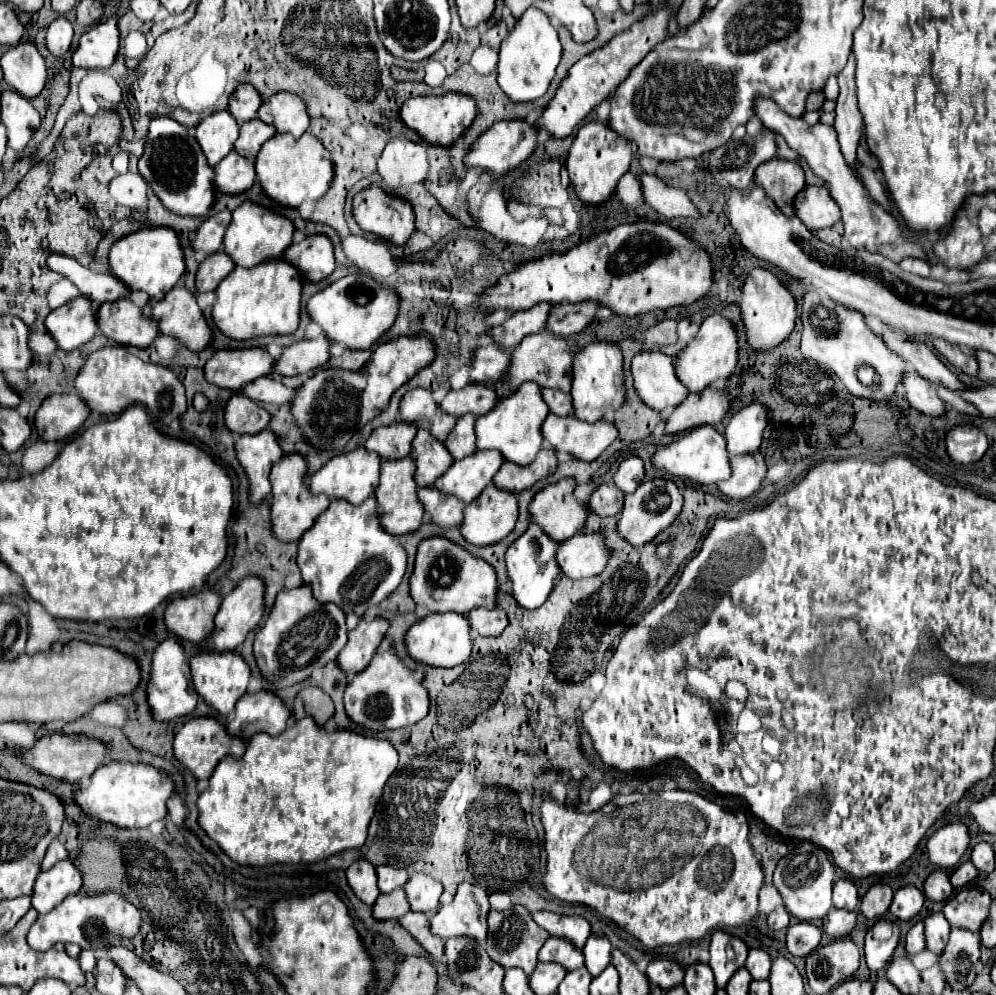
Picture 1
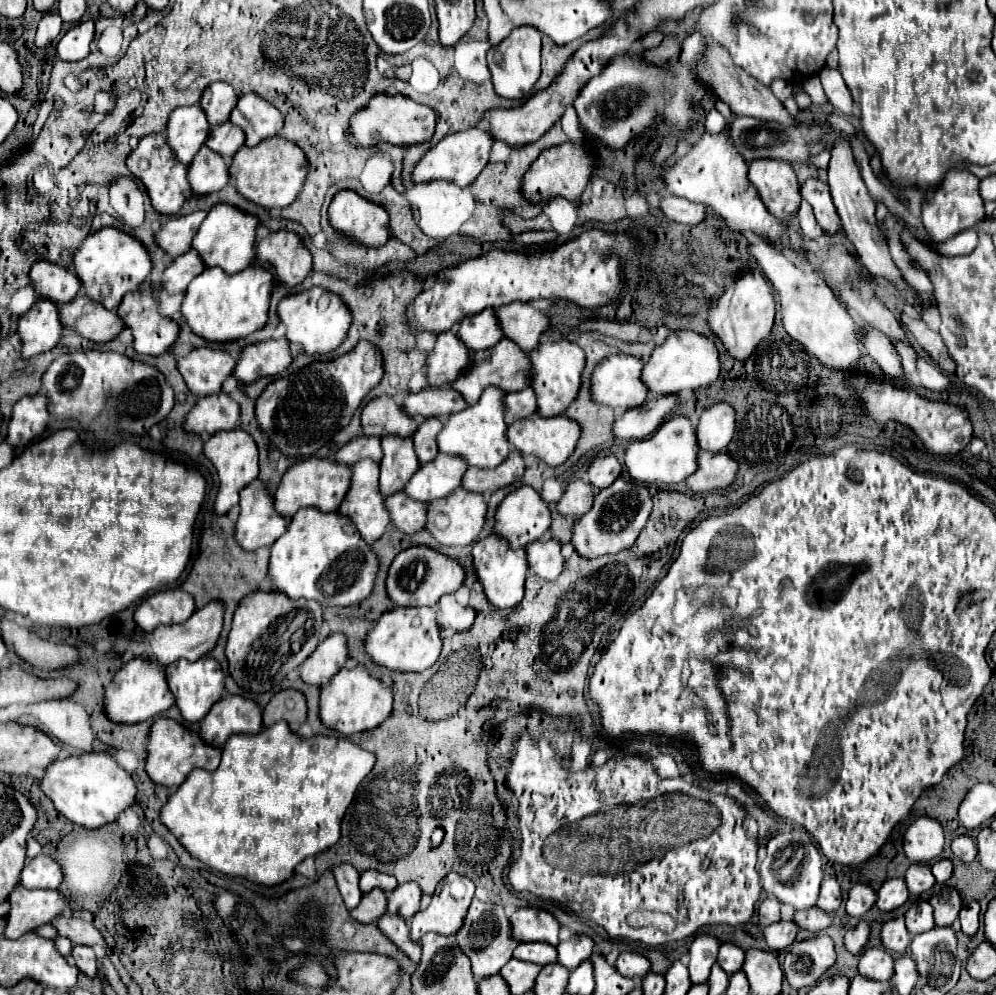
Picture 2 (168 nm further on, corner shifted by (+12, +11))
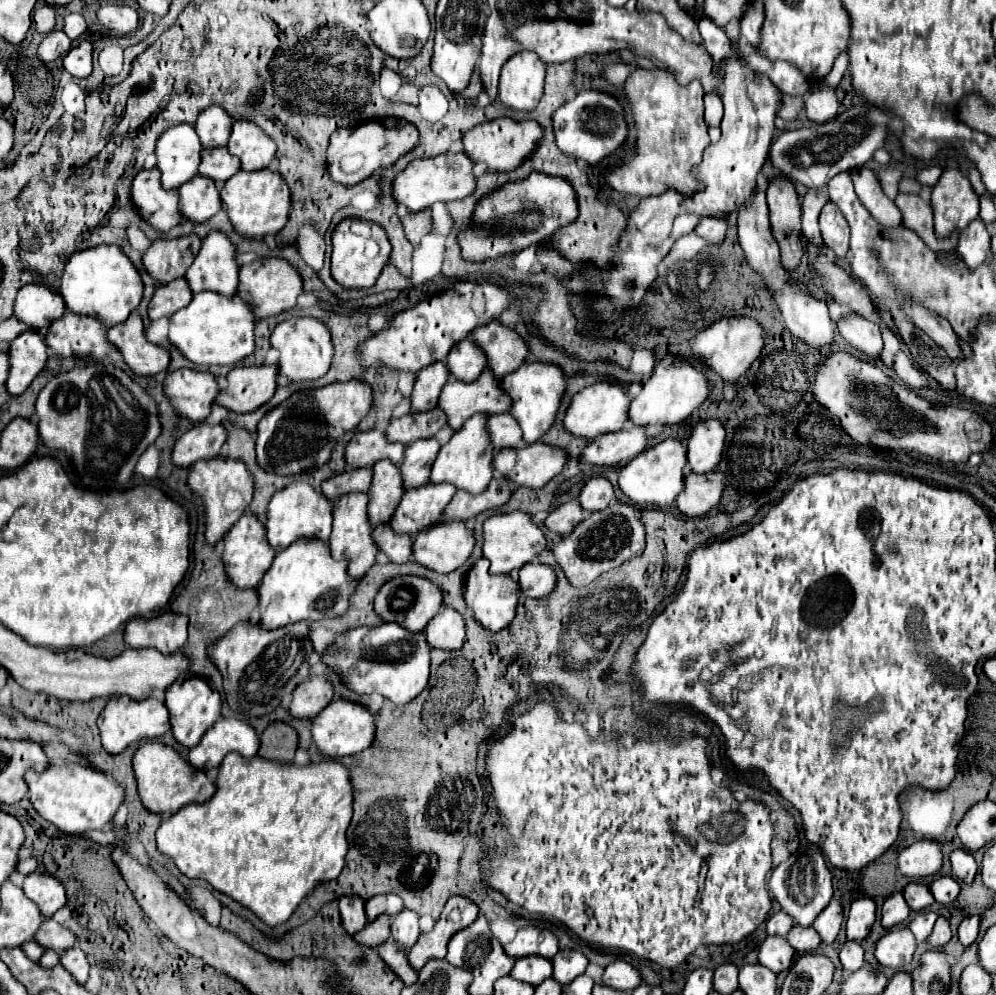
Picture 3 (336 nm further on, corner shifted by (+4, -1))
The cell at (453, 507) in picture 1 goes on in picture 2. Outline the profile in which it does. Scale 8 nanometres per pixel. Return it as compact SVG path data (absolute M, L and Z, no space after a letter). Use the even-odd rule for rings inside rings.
M403 491L387 497L385 503L389 507L389 513L393 515L395 527L399 527L401 531L415 533L427 525L427 505L429 503L415 501Z

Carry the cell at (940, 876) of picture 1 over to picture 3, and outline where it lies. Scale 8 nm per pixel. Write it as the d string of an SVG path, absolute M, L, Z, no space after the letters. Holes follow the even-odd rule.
M909 883L905 889L903 889L903 897L907 901L907 905L913 909L913 911L921 911L925 907L929 907L935 899L933 895L929 895L929 887L923 885L923 883Z

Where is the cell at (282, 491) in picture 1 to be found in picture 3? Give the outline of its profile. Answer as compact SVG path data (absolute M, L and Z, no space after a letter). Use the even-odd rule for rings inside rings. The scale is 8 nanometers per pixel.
M245 513L245 515L223 535L221 543L223 543L223 557L221 557L221 559L223 559L223 563L225 563L225 573L227 573L227 577L231 579L231 583L233 583L235 587L239 587L239 589L255 587L255 585L263 579L265 571L271 567L273 557L275 557L275 553L277 553L277 551L273 551L273 547L269 547L269 543L265 543L265 527L263 527L263 523L261 523L257 517L249 515L249 513Z

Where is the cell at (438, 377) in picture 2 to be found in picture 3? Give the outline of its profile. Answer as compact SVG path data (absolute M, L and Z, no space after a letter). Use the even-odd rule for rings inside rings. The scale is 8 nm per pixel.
M433 363L433 367L425 367L425 371L417 373L417 381L409 395L411 411L431 411L437 407L441 387L447 383L449 373L445 371L445 363Z

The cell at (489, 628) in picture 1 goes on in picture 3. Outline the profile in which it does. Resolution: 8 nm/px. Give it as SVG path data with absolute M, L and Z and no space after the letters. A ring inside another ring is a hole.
M441 609L425 627L425 639L433 649L455 651L465 639L465 621L453 609Z

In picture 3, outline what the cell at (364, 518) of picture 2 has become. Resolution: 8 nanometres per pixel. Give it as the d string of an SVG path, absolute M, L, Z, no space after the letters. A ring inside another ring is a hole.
M353 493L353 495L343 495L335 501L333 505L333 531L329 537L329 551L333 559L347 559L347 575L353 579L361 579L365 571L375 563L377 549L373 547L371 539L371 527L369 521L365 519L365 503L369 503L367 495Z

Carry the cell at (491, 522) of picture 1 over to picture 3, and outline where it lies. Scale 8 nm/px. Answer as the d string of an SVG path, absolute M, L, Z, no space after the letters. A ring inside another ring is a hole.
M441 519L441 523L417 533L413 539L413 561L431 571L449 573L469 559L473 545L473 533L465 523Z

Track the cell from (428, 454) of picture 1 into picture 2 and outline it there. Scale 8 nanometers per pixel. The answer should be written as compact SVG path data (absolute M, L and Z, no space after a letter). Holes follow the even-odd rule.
M385 435L381 439L383 459L381 459L381 495L389 497L409 483L409 479L419 469L419 457L415 453L413 439L401 439L399 435Z

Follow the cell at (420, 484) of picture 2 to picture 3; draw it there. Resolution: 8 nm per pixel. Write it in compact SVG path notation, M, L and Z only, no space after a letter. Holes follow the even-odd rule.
M447 483L441 485L423 485L417 489L405 491L401 503L397 505L389 525L399 535L415 535L433 523L439 523L441 511L455 495L453 487Z

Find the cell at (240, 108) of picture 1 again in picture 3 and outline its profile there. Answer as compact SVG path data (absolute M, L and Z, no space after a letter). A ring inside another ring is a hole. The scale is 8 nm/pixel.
M213 105L199 113L195 121L195 133L199 135L203 147L225 147L231 125L233 119L219 105Z

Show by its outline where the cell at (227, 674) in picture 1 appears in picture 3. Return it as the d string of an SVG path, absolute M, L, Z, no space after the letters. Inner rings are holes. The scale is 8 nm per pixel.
M187 677L185 681L177 679L175 683L171 683L165 691L165 707L169 709L169 723L173 737L177 739L177 743L189 749L195 747L201 741L201 735L205 735L205 731L213 727L213 723L221 717L219 693L213 691L213 687L205 683L205 679L195 679L195 677Z

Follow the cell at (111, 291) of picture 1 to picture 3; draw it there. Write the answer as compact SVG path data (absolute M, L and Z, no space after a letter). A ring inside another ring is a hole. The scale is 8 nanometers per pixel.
M25 285L13 303L13 315L29 329L39 333L63 313L65 303L61 303L61 295L45 285Z

